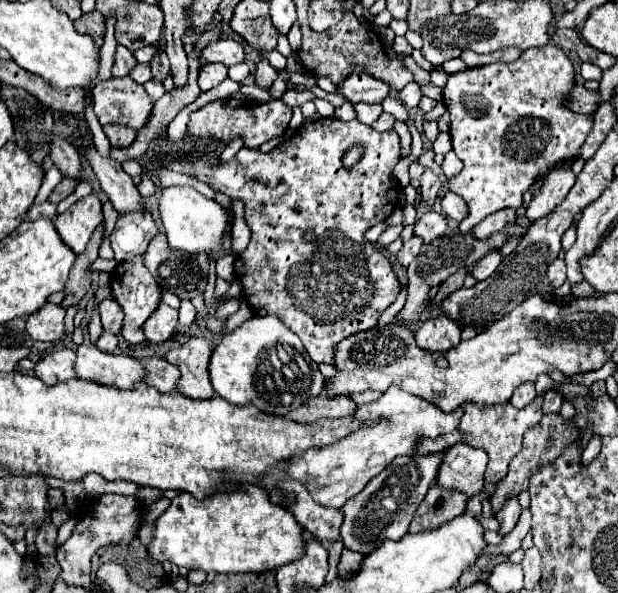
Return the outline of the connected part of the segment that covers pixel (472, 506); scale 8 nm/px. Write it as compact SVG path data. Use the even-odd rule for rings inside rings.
M484 489L481 492L481 495L475 495L473 499L469 499L469 501L467 501L467 509L465 509L465 511L467 511L467 513L471 513L471 515L479 515L479 513L481 513L481 502L487 498L488 493Z

